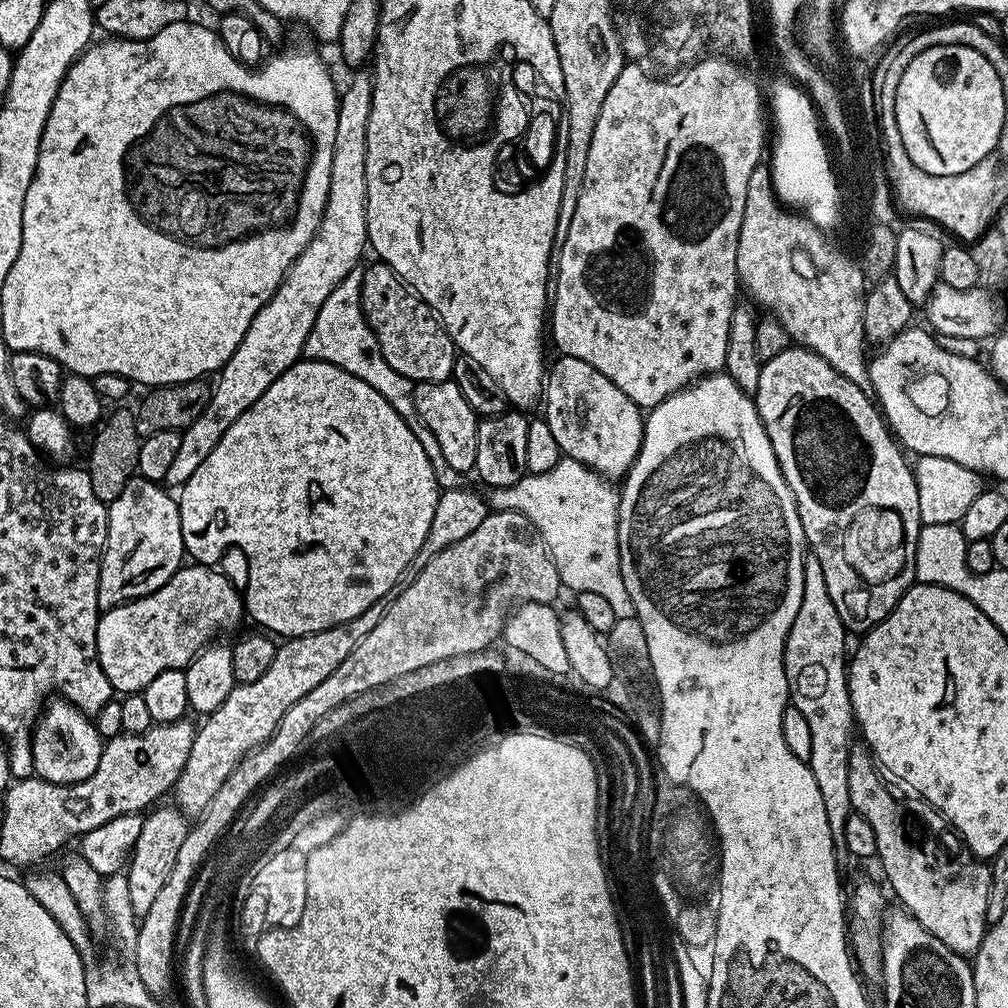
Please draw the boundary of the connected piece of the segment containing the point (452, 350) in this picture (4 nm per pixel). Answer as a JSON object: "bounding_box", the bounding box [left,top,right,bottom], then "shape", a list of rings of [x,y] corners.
{"bounding_box":[362,263,458,384],"shape":[[[375,263],[364,268],[362,310],[370,330],[374,330],[378,338],[382,358],[386,358],[398,374],[414,382],[433,384],[449,379],[457,367],[458,349],[436,311],[409,288],[390,265]]]}

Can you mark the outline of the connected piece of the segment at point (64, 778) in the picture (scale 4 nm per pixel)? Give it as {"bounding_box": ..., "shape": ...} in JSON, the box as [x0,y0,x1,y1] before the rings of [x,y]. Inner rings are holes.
{"bounding_box":[32,698,105,784],"shape":[[[63,698],[53,700],[56,701],[43,709],[32,730],[32,771],[51,784],[77,784],[98,770],[105,741],[101,740],[95,723],[83,712]]]}

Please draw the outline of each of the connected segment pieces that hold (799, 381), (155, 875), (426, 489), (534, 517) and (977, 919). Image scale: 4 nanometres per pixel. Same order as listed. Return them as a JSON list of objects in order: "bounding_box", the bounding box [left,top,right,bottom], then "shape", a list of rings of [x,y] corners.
[{"bounding_box":[754,346,922,633],"shape":[[[793,346],[787,348],[782,354],[778,354],[778,358],[763,361],[760,366],[760,377],[754,399],[762,426],[770,438],[770,446],[774,446],[778,466],[786,478],[786,486],[790,486],[790,490],[794,494],[794,502],[798,506],[798,518],[802,522],[807,547],[810,549],[811,555],[816,556],[822,566],[822,575],[826,577],[826,590],[830,590],[830,598],[834,601],[834,610],[838,610],[838,618],[842,618],[845,629],[849,633],[869,632],[875,624],[881,624],[892,613],[894,606],[898,606],[898,602],[904,597],[906,590],[912,587],[916,580],[914,558],[916,557],[918,534],[922,525],[918,510],[918,486],[913,465],[904,461],[905,453],[902,451],[901,445],[894,439],[880,408],[874,403],[873,397],[865,389],[854,386],[854,382],[850,382],[842,374],[838,374],[838,370],[834,370],[830,366],[830,362],[826,362],[817,352],[812,352],[808,348]]]},{"bounding_box":[126,806,190,918],"shape":[[[172,806],[159,808],[153,809],[145,817],[126,870],[130,902],[138,918],[146,915],[160,889],[166,884],[176,863],[179,847],[182,846],[190,827],[187,817],[179,809]]]},{"bounding_box":[178,358,441,638],"shape":[[[301,358],[297,360],[294,366],[287,368],[281,376],[273,379],[272,385],[266,390],[266,394],[262,394],[262,398],[258,398],[258,402],[254,402],[254,406],[246,409],[234,422],[234,426],[230,426],[230,430],[226,430],[226,434],[222,434],[218,446],[214,446],[214,450],[210,450],[206,462],[202,462],[202,466],[198,466],[198,470],[194,470],[194,474],[190,474],[188,481],[179,489],[178,503],[180,505],[180,521],[182,522],[182,542],[185,553],[189,557],[193,556],[196,559],[193,561],[200,566],[219,565],[218,562],[223,558],[224,551],[227,548],[236,547],[248,559],[248,585],[242,588],[242,599],[247,615],[249,617],[252,615],[252,620],[256,626],[280,638],[309,636],[327,628],[336,628],[339,624],[348,624],[352,619],[363,614],[364,611],[370,610],[375,603],[383,600],[390,588],[400,580],[400,575],[412,566],[412,560],[418,554],[418,550],[422,550],[422,542],[426,542],[426,534],[430,534],[430,521],[434,518],[434,506],[438,506],[441,491],[440,483],[434,478],[434,470],[430,470],[430,458],[426,458],[426,450],[422,450],[422,445],[419,444],[418,438],[414,438],[410,426],[406,426],[406,422],[402,422],[398,410],[394,410],[394,406],[390,406],[390,402],[386,402],[386,398],[382,398],[382,394],[378,394],[378,390],[374,390],[374,386],[366,386],[366,382],[362,382],[362,378],[354,378],[354,374],[346,374],[346,370],[342,370],[330,362]]]},{"bounding_box":[487,458,636,621],"shape":[[[561,458],[546,474],[528,472],[514,486],[493,488],[487,493],[493,512],[522,514],[538,530],[558,566],[560,583],[569,593],[589,592],[599,596],[614,609],[617,621],[632,620],[636,607],[622,582],[618,550],[618,510],[620,497],[612,489],[613,481],[586,467],[582,462]]]},{"bounding_box":[878,839,992,958],"shape":[[[905,839],[900,843],[900,848],[892,848],[892,852],[884,850],[884,858],[878,864],[888,875],[889,886],[904,903],[901,904],[903,911],[926,926],[938,942],[950,946],[954,954],[972,958],[980,949],[990,924],[986,918],[986,902],[992,885],[992,869],[987,863],[973,862],[971,859],[951,860],[948,852],[952,847],[949,840],[943,840],[939,846],[923,852],[918,845]]]}]

